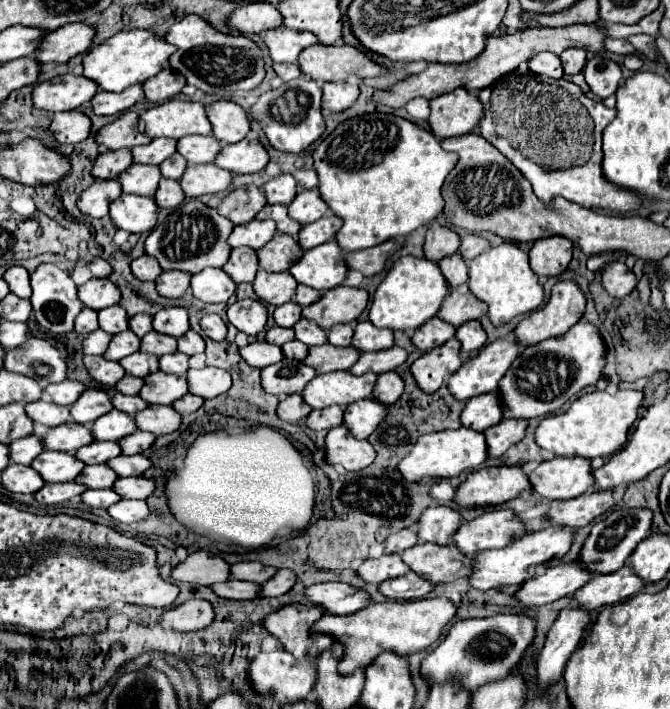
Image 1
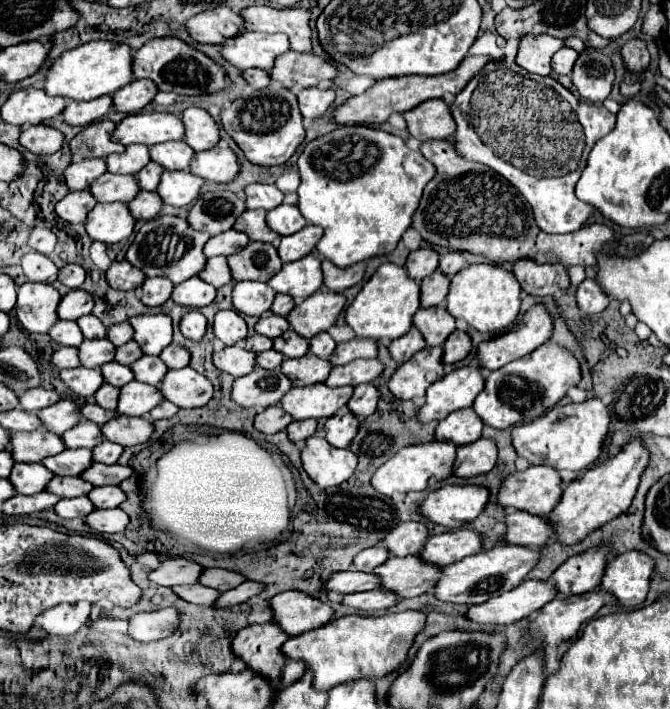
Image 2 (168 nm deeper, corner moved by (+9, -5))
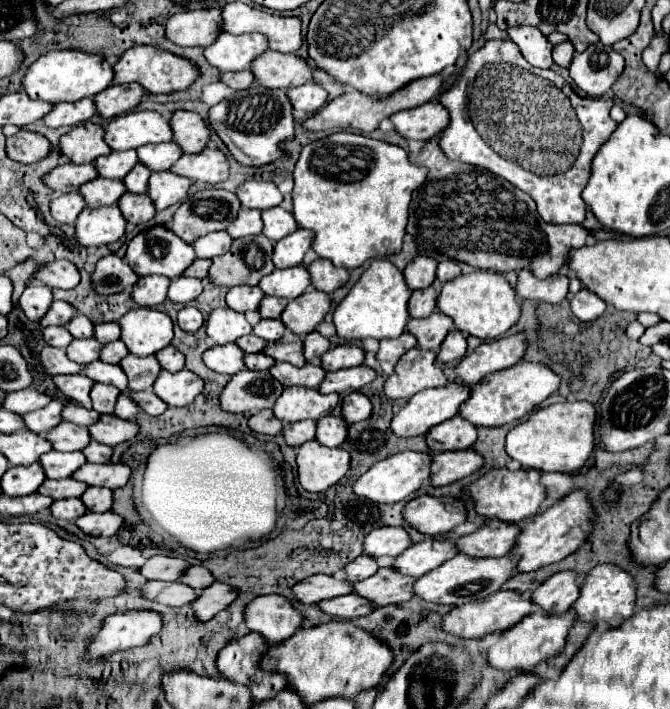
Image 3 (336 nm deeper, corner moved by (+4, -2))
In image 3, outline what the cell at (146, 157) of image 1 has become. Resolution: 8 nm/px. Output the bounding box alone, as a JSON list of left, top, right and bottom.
[94,150,138,180]

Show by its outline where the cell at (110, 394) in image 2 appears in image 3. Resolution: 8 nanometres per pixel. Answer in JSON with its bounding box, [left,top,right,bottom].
[90,384,120,414]

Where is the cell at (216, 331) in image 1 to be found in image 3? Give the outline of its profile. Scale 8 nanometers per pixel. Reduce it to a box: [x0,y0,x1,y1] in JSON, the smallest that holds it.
[178,306,204,332]

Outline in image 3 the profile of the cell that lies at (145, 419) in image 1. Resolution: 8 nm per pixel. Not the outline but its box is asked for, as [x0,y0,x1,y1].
[88,414,138,446]

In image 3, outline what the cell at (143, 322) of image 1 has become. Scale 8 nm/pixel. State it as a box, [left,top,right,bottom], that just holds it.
[94,322,120,344]

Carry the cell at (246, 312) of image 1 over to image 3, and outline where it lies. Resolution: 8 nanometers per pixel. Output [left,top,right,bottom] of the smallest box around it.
[206,308,252,344]

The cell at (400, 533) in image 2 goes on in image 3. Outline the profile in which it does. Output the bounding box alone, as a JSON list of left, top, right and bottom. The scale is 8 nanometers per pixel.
[362,526,410,558]

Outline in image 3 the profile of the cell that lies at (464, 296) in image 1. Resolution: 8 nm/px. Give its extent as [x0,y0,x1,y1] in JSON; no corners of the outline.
[406,312,454,352]

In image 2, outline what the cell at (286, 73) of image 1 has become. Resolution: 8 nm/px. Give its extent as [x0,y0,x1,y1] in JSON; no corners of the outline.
[243,69,271,89]

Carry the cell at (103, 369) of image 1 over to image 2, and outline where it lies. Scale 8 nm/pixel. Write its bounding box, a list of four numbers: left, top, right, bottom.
[59,369,103,397]

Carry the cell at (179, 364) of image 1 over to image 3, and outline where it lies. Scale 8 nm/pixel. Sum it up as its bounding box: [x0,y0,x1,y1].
[120,356,160,390]

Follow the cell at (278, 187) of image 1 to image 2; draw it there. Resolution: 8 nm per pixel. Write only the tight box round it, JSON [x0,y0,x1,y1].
[245,183,283,211]

